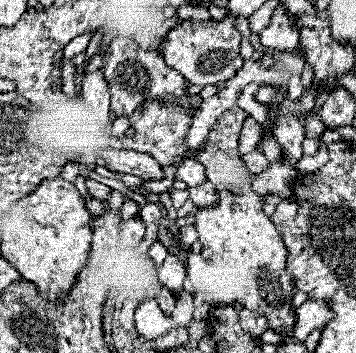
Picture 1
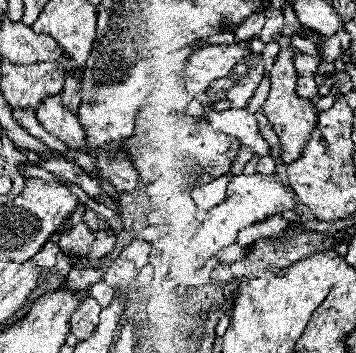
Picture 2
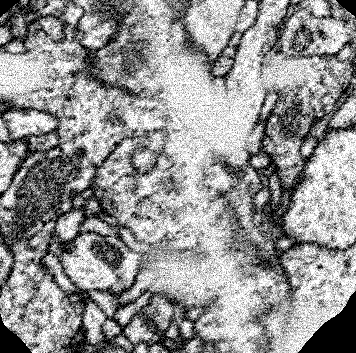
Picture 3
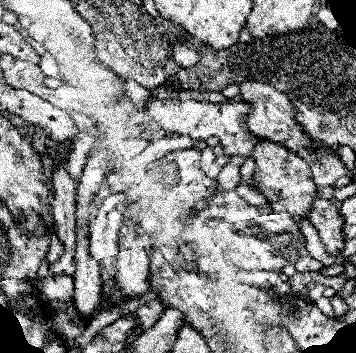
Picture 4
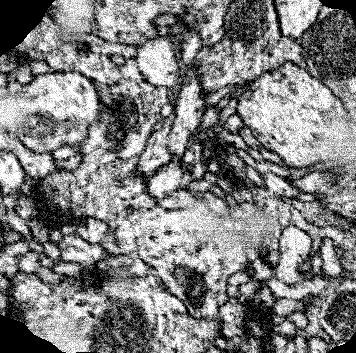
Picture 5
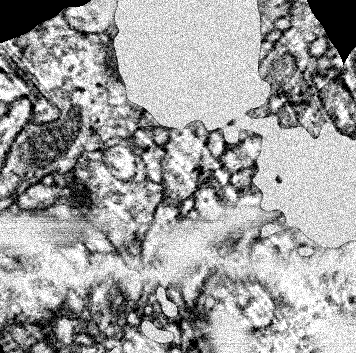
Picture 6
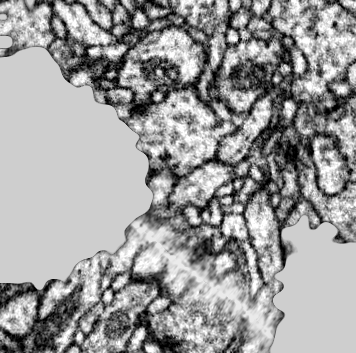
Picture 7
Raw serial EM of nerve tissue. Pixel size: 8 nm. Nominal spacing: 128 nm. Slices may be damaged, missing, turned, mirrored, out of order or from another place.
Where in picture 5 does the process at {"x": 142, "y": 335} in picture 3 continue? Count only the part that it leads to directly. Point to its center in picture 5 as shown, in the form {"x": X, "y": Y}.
{"x": 198, "y": 258}

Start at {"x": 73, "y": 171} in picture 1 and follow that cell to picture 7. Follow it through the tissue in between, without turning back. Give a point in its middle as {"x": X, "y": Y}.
{"x": 285, "y": 205}

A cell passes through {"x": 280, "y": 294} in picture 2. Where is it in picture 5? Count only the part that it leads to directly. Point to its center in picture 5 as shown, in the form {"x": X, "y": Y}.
{"x": 299, "y": 121}

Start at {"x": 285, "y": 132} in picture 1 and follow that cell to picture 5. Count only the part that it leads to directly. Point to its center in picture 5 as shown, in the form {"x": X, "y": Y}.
{"x": 74, "y": 249}

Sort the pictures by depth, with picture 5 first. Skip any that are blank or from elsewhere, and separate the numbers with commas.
5, 1, 7, 6, 3, 2, 4

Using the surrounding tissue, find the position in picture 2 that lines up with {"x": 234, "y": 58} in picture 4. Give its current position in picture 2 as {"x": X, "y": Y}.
{"x": 327, "y": 250}

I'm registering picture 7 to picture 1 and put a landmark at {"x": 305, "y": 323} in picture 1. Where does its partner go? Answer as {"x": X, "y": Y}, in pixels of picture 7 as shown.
{"x": 37, "y": 335}

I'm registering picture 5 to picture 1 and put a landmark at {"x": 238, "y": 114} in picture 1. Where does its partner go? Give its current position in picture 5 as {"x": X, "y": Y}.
{"x": 80, "y": 189}

